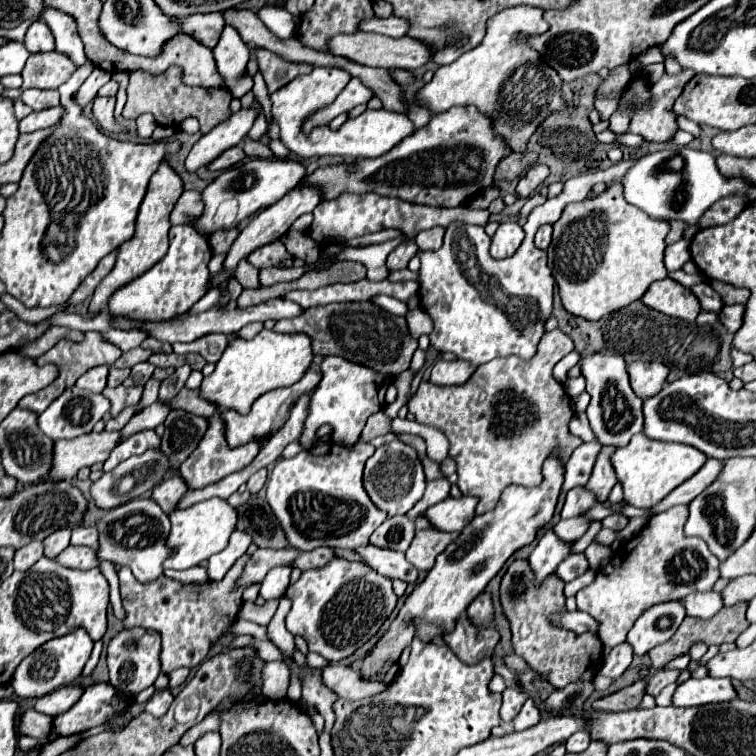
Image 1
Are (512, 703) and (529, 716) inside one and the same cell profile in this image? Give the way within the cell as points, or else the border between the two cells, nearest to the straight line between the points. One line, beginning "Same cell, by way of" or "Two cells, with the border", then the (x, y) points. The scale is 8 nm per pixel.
Two cells, with the border (510, 726), (515, 716), (521, 711), (523, 704), (529, 698)

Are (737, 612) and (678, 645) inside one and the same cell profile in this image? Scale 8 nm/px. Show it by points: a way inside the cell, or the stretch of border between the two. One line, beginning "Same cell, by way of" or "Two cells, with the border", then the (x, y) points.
Same cell, by way of (709, 630)

